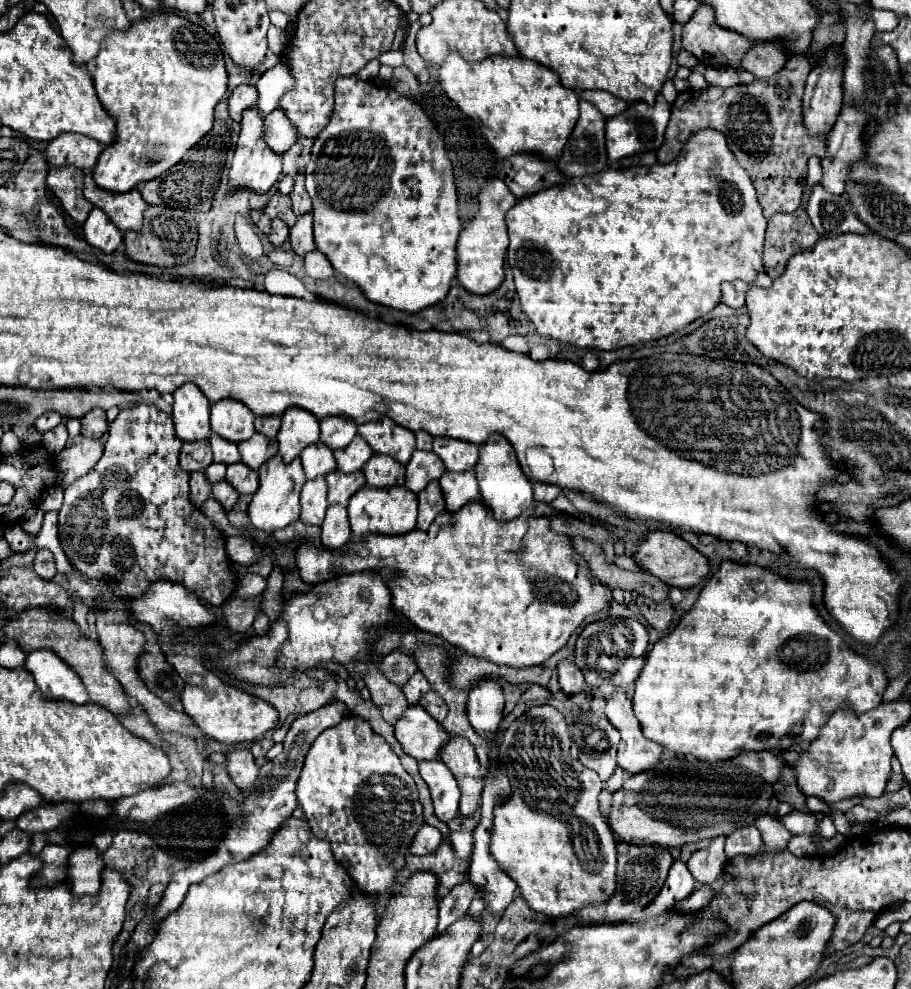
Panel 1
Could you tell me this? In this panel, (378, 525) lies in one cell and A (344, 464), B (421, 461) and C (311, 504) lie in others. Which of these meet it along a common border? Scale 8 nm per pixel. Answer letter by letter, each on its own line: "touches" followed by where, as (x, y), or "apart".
A: apart
B: touches (410, 490)
C: apart

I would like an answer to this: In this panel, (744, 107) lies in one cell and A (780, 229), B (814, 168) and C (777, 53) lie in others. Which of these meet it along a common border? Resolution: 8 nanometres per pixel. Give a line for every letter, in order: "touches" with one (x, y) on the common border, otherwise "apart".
A: touches (783, 212)
B: touches (806, 176)
C: touches (775, 73)

